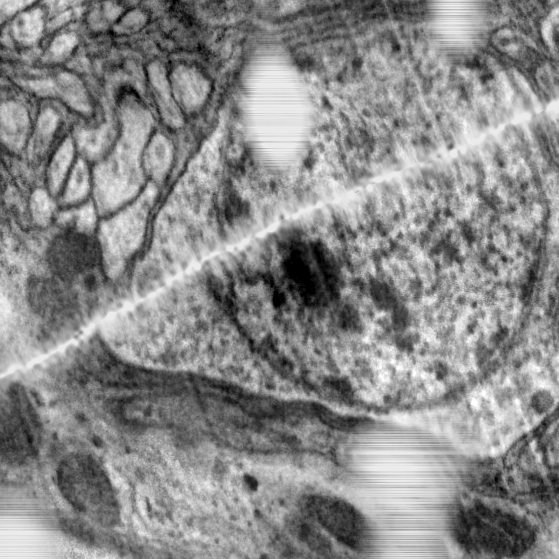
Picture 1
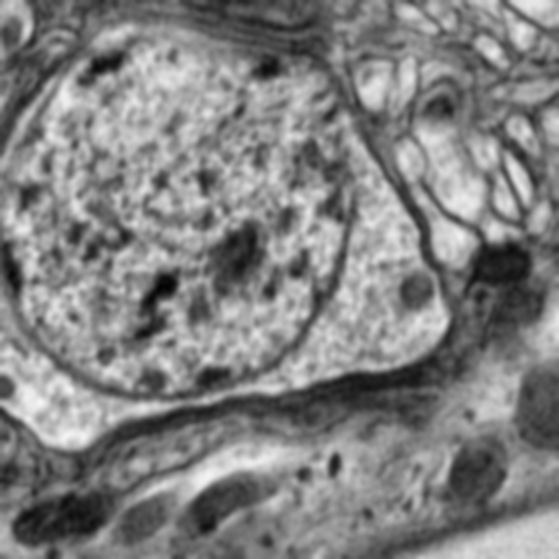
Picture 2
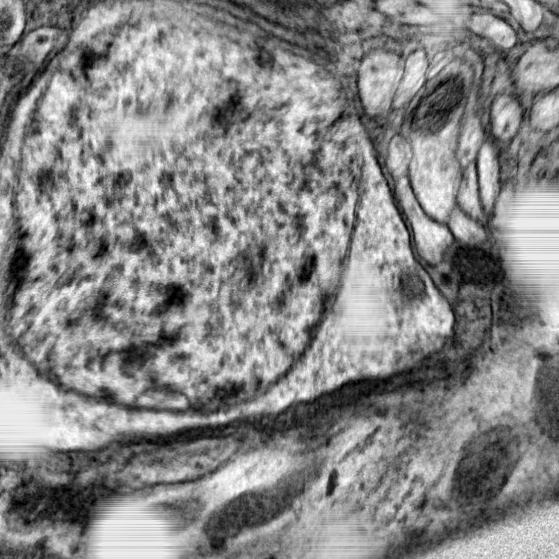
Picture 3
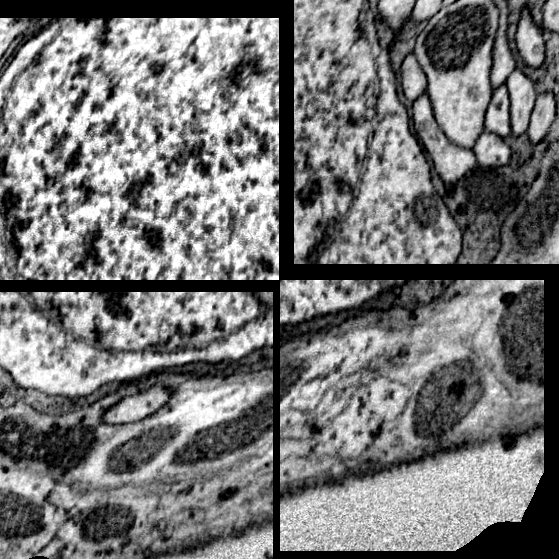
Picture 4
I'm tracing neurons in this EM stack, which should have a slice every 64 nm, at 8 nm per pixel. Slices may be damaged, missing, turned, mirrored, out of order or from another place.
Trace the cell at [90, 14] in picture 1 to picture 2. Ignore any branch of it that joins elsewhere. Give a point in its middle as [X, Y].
[441, 11]

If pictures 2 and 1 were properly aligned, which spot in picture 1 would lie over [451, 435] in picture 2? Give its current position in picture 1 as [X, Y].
[101, 439]

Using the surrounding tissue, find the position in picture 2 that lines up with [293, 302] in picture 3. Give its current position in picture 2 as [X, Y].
[283, 295]

